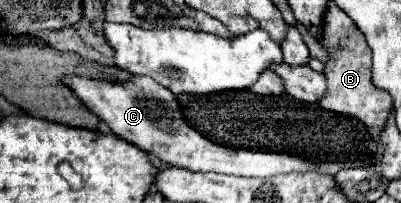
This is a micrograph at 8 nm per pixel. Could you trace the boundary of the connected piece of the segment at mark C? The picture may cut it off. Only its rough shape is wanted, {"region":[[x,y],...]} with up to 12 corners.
{"region":[[64,77],[118,137],[166,165],[244,177],[310,159],[234,149],[184,123],[150,77]]}

